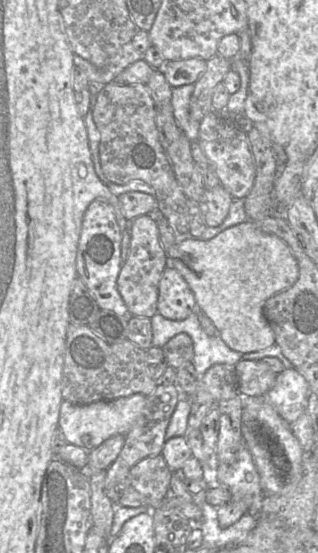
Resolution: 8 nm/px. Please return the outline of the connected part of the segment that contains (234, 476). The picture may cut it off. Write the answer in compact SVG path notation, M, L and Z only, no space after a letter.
M246 444L242 445L237 453L237 459L232 464L218 464L217 480L231 494L228 503L216 506L219 525L227 528L236 523L244 515L254 501L261 500L263 494L260 485L260 477L256 469L252 455Z

